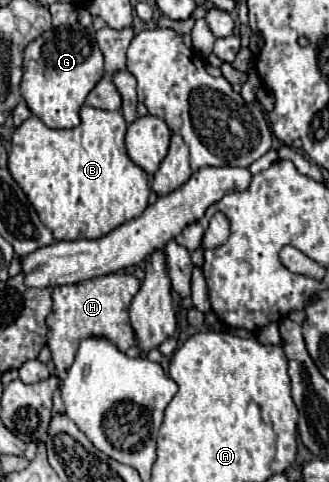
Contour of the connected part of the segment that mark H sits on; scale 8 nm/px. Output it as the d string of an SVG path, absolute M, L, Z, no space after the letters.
M126 272L106 274L72 286L56 286L52 290L54 304L46 318L48 348L52 352L52 362L60 374L64 374L68 366L72 366L76 350L84 338L108 338L122 352L134 346L134 332L128 320L128 310L138 290L140 280L134 274Z

